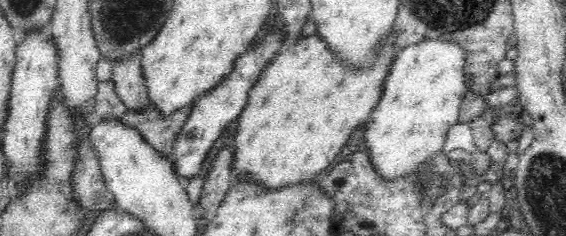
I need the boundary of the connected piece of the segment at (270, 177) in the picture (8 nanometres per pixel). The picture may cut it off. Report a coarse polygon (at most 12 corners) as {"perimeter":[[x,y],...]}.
{"perimeter":[[322,35],[267,65],[239,114],[235,175],[321,177],[378,106],[397,55],[364,68]]}

